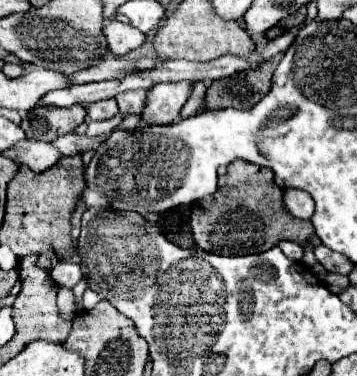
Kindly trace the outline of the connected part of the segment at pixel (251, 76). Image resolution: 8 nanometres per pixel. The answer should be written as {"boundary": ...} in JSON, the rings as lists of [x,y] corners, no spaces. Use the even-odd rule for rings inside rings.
{"boundary":[[[278,53],[258,69],[212,81],[206,91],[204,109],[248,109],[258,97],[270,91],[272,73],[282,57],[284,53]]]}

